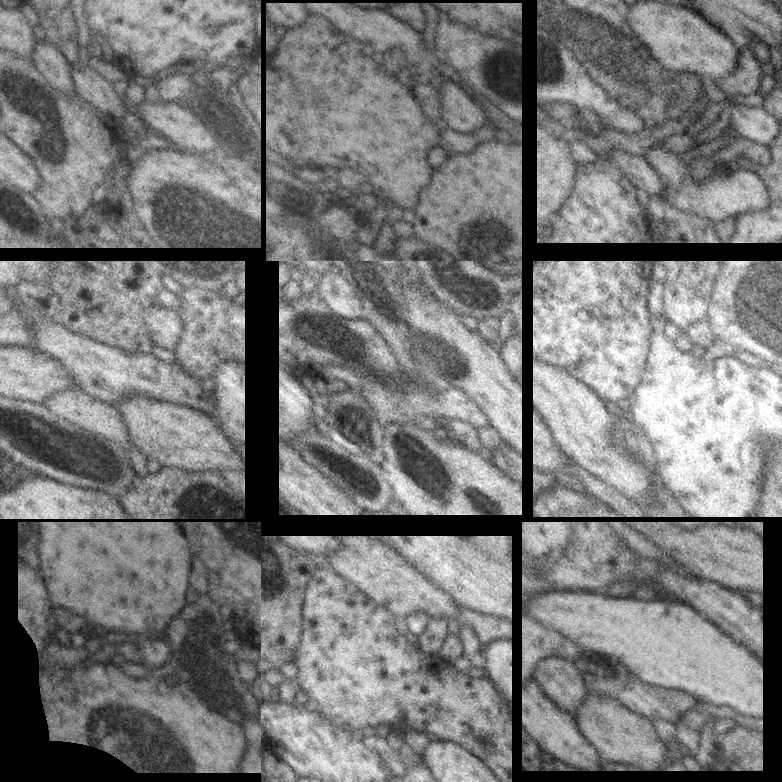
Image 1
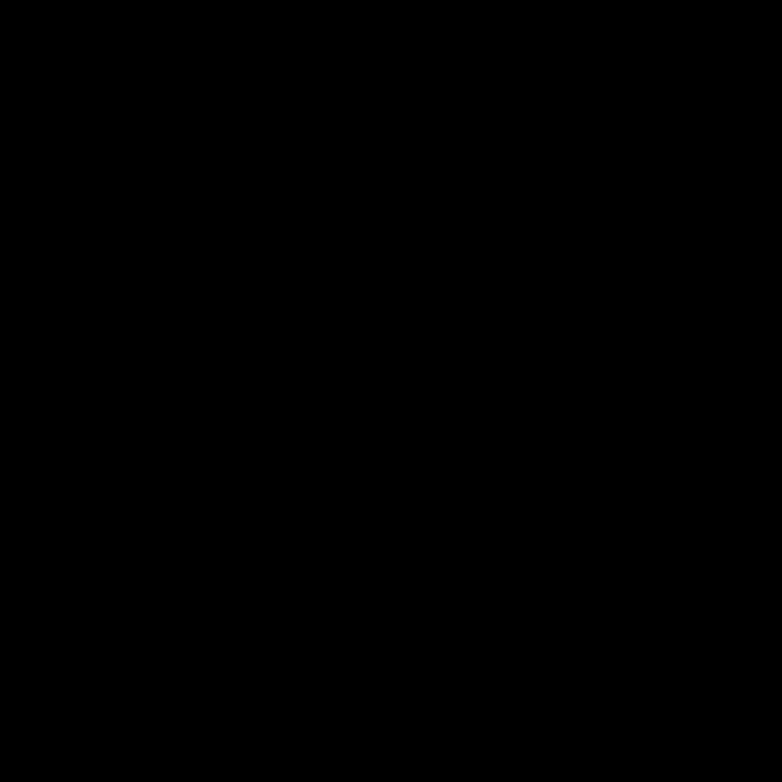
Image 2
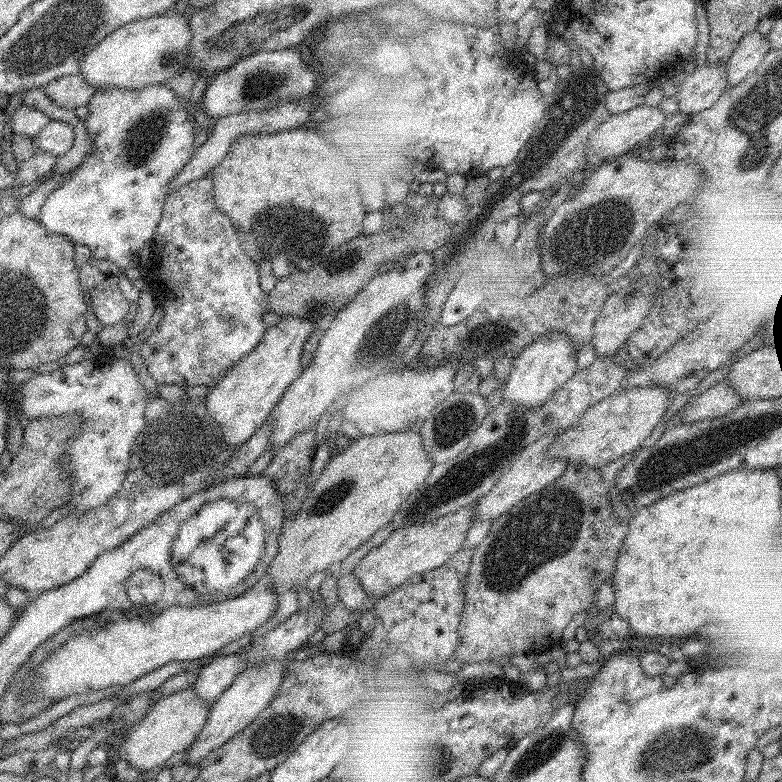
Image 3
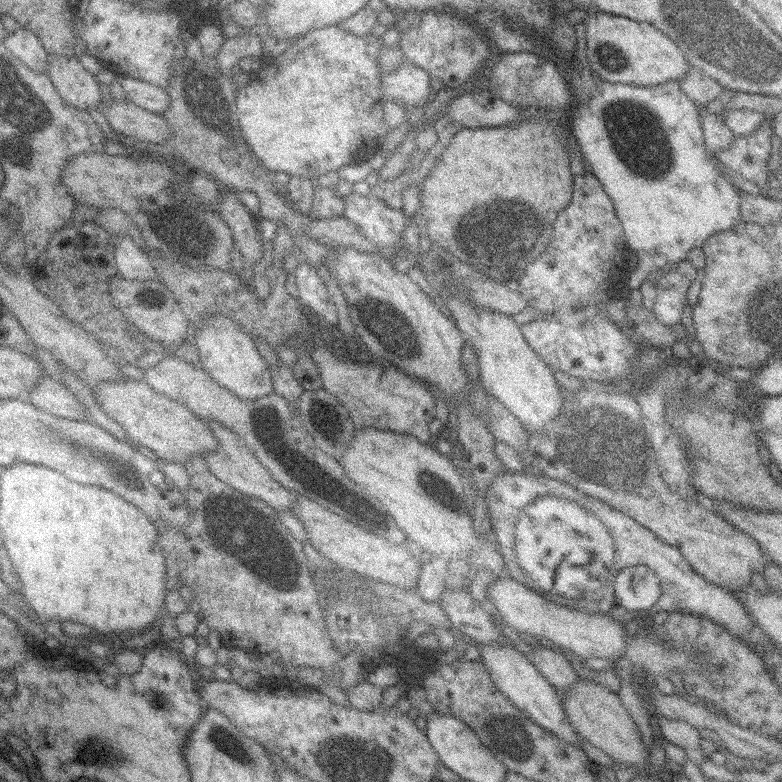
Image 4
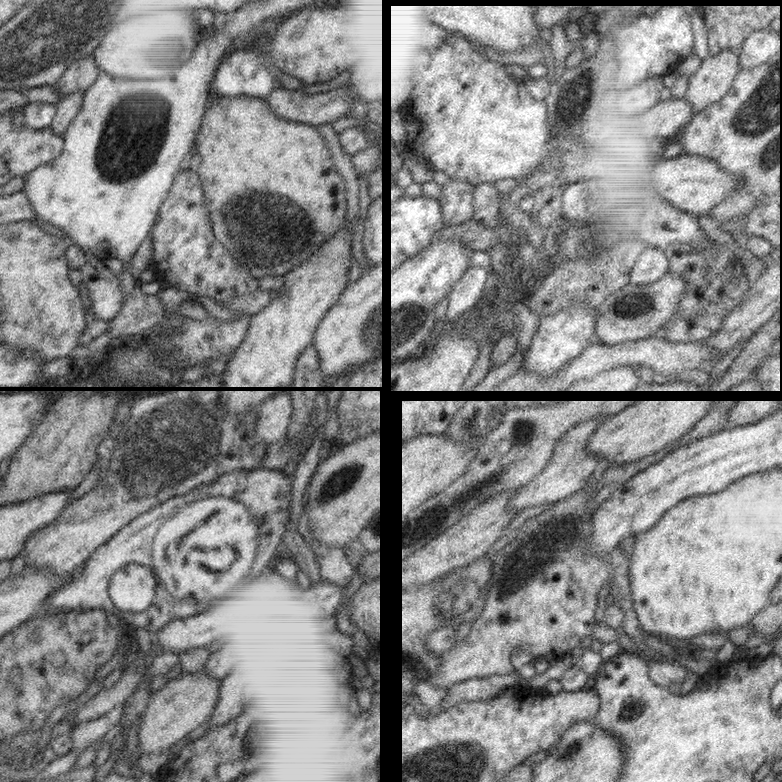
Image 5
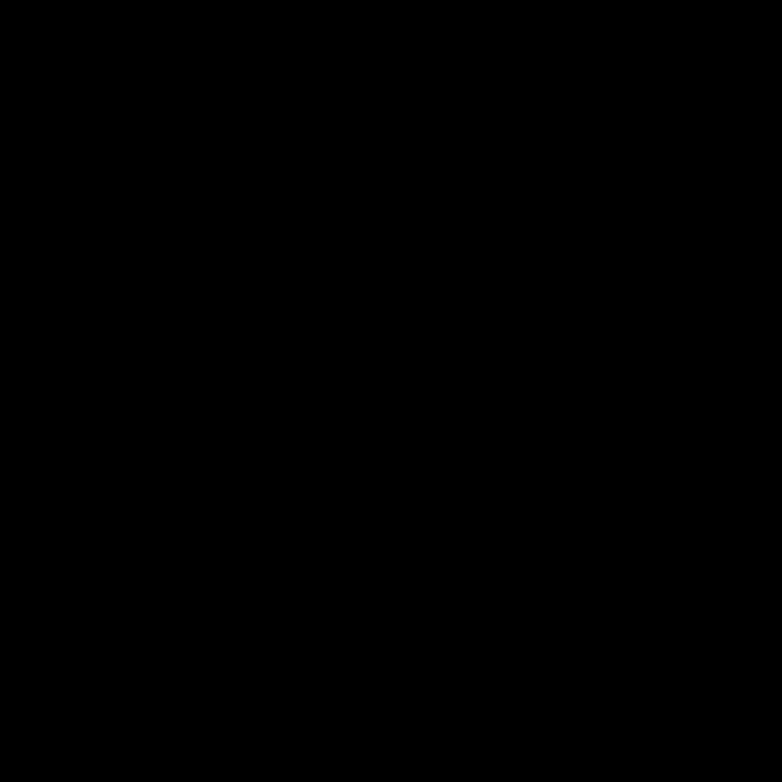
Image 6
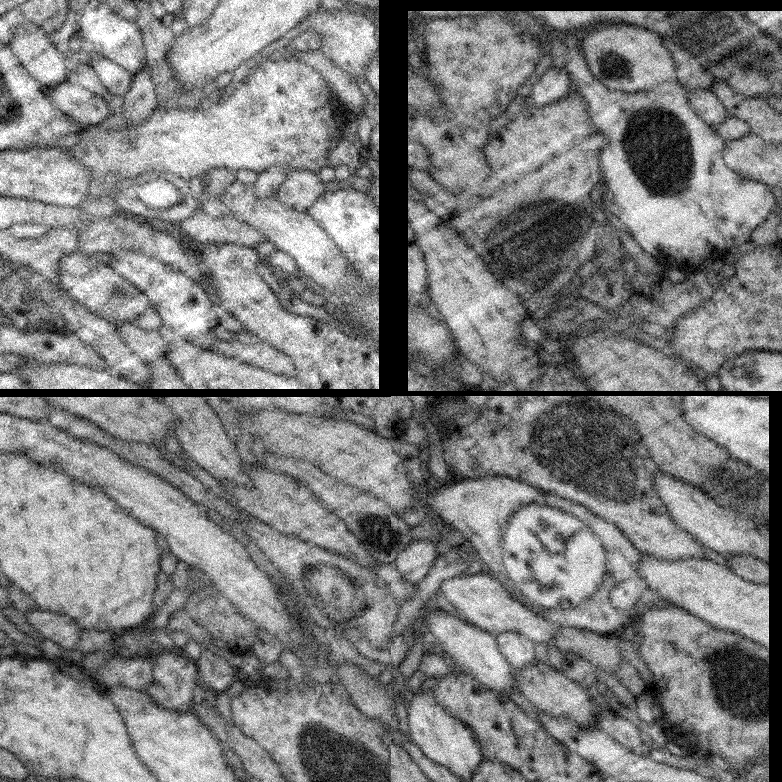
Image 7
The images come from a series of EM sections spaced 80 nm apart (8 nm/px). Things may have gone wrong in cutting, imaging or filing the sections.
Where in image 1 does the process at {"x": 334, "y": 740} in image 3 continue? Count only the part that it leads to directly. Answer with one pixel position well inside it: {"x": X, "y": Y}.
{"x": 457, "y": 770}

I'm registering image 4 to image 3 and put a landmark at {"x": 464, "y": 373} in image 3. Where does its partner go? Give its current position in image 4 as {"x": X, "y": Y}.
{"x": 317, "y": 373}

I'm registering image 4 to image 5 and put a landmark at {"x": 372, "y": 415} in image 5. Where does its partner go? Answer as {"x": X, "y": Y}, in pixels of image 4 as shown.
{"x": 398, "y": 416}

